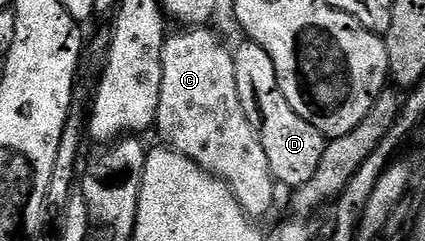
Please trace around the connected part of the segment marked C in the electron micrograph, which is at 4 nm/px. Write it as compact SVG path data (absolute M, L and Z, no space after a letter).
M192 25L187 29L176 29L164 40L162 49L162 89L158 93L158 109L154 131L160 134L163 146L185 155L208 171L214 178L221 179L236 199L244 214L249 217L264 215L276 199L277 184L270 173L270 161L266 161L266 149L258 141L256 131L246 121L242 105L238 101L238 85L234 85L234 61L232 51L218 36L204 25Z

